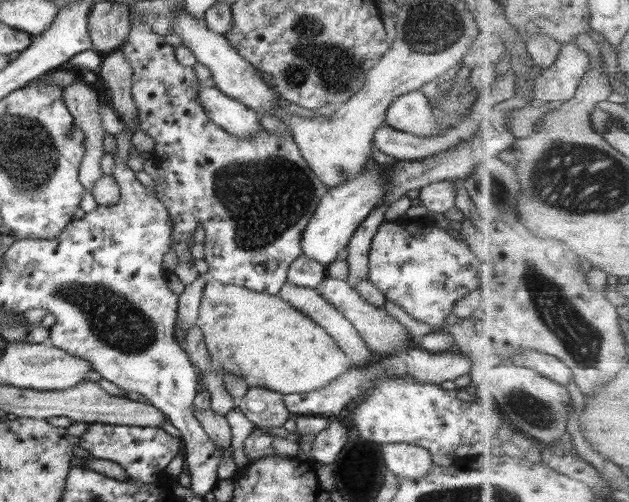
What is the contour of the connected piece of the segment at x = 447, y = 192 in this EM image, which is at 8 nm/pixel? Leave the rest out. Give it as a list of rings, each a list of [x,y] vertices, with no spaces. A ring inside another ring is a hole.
[[[452,180],[431,183],[419,190],[423,207],[431,213],[456,215],[456,193]]]

